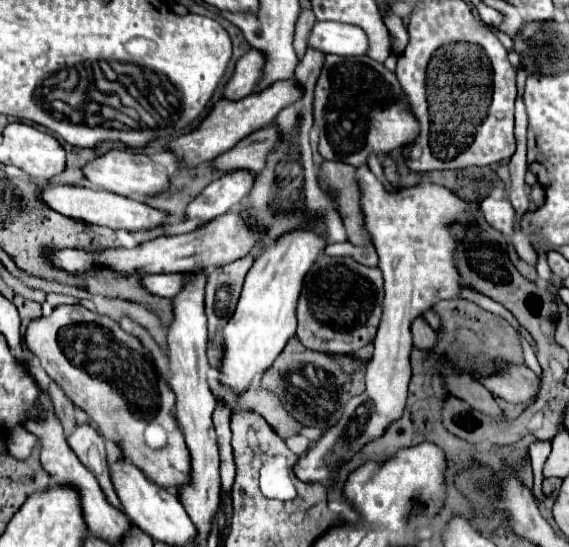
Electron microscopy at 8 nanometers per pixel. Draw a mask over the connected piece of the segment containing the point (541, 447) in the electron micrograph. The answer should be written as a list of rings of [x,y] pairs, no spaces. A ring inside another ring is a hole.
[[[537,441],[535,445],[529,447],[529,457],[531,457],[531,467],[533,467],[533,494],[537,499],[545,499],[542,493],[542,482],[543,482],[543,465],[547,461],[551,453],[551,443],[549,441]]]

